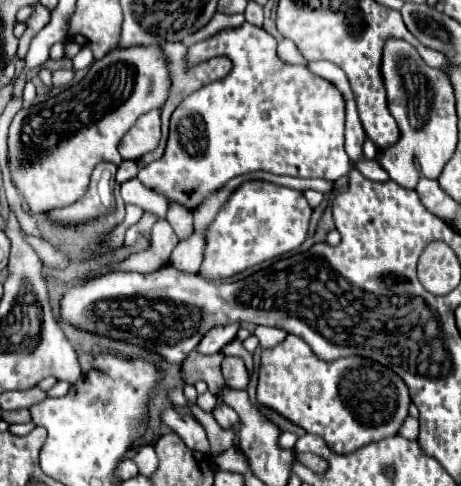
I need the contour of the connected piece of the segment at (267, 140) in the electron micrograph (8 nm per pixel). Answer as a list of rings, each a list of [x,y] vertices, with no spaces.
[[[247,22],[239,28],[223,30],[193,44],[187,54],[189,64],[197,64],[213,56],[227,56],[233,68],[224,79],[193,92],[177,106],[171,116],[171,130],[163,158],[141,168],[137,180],[163,194],[169,204],[181,204],[187,210],[193,210],[201,206],[207,196],[223,188],[231,178],[255,170],[297,178],[323,178],[331,182],[345,176],[351,170],[351,160],[343,148],[345,102],[341,92],[331,82],[309,72],[305,66],[281,62],[275,48],[277,40],[271,34]]]

